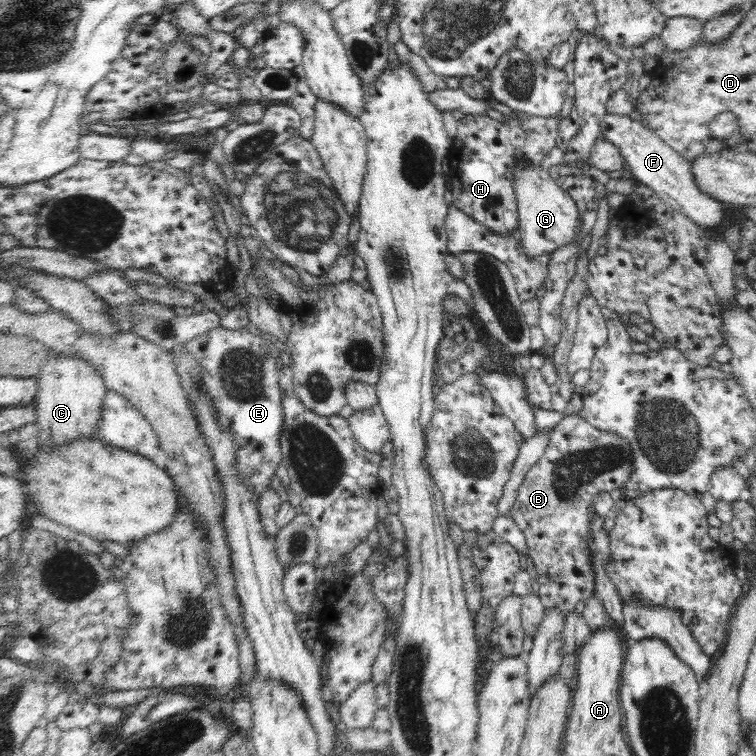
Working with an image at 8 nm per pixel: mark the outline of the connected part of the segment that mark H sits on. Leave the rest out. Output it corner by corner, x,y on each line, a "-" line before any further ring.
519,114
519,119
509,119
507,123
500,123
488,115
464,115
457,120
457,135
452,138
452,152
449,153
449,184
452,192
452,204
470,216
476,223
484,225
496,233
516,234
518,228
518,212
515,194
512,188
512,173
518,161
528,159
540,165
540,161
555,146
557,126
556,116
542,118
526,114

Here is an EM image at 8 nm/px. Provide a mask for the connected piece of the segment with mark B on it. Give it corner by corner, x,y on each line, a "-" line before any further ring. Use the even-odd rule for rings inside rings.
571,411
554,429
552,435
549,437
549,446
546,450
542,459
540,459
536,464
528,470
522,484
518,486
518,492
516,492
516,498
513,500
512,506
507,512
507,517
512,518
514,522
518,525
518,528
524,533
526,539
526,547
528,547
528,554
532,558
532,564
536,568
537,580
540,583
539,587
539,597
544,605
544,609
549,609
550,607
558,607
562,610
562,613
574,611
574,605
578,600
586,600
593,592
593,576
590,568
590,561
588,561
588,548
592,547
591,538
589,538
589,510
593,504
593,498
595,494
601,491
612,491
615,489
624,489
629,481
632,479
635,471
635,457
632,451
630,442
623,438
620,434
616,432
609,432
609,430
600,430
594,426
591,426
584,418
581,418
576,414
576,411

